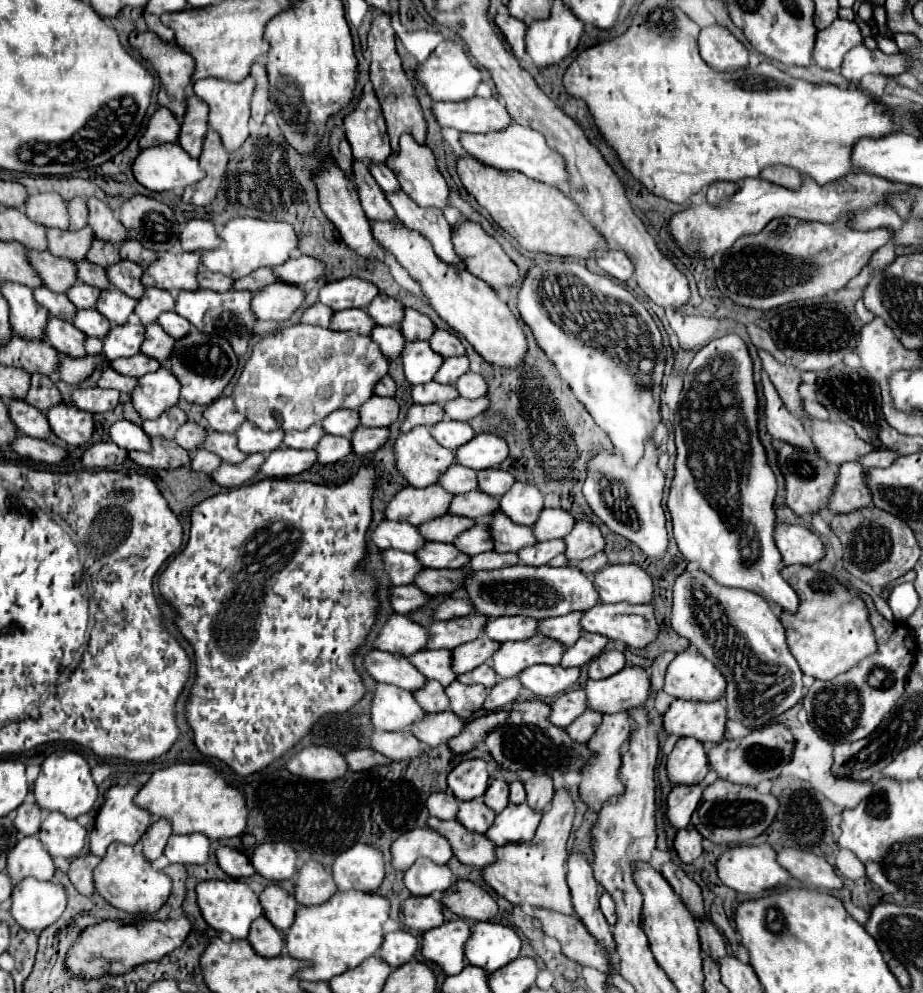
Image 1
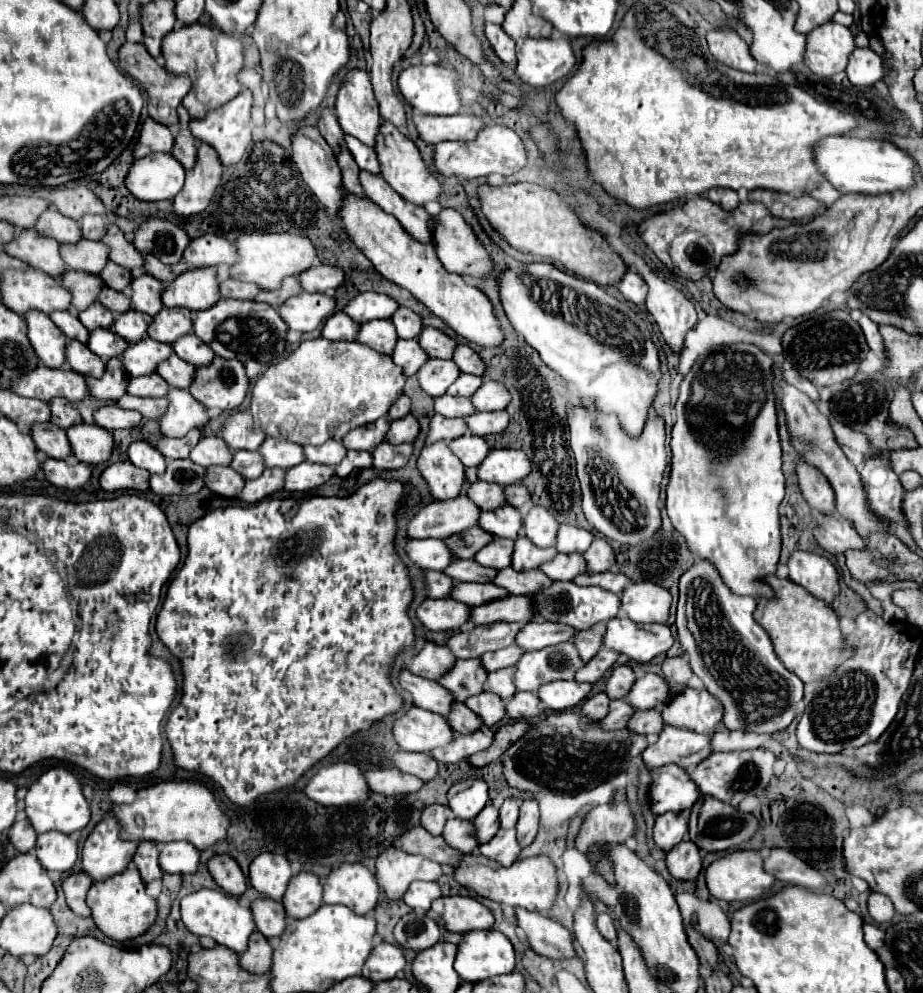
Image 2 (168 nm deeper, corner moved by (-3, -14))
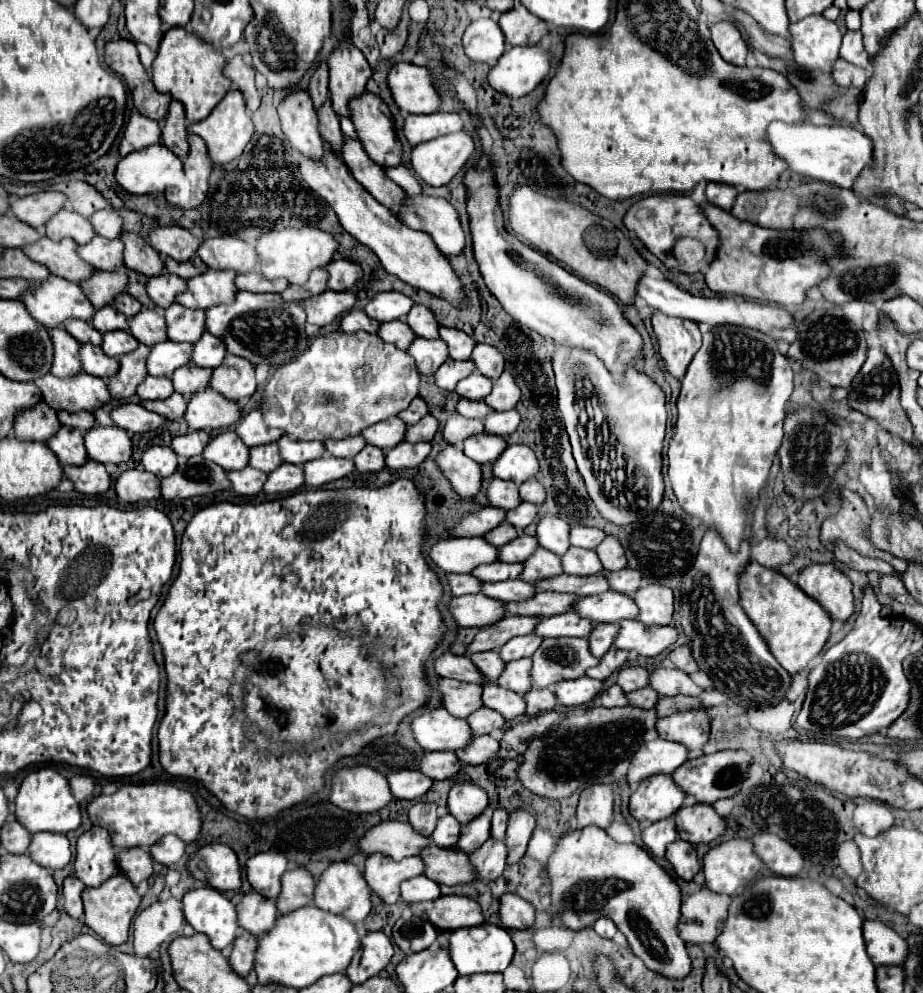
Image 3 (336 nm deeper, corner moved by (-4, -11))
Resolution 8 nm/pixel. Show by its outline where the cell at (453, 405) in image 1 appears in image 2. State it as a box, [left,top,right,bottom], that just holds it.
[466,410,510,436]

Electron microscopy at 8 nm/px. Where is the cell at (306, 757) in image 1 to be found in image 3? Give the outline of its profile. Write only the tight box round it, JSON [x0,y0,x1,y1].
[329,765,393,813]

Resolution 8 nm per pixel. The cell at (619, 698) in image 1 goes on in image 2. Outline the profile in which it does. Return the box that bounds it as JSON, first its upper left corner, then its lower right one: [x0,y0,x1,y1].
[626,674,670,710]

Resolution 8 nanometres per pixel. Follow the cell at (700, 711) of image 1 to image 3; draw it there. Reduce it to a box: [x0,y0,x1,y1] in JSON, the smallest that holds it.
[627,739,689,783]

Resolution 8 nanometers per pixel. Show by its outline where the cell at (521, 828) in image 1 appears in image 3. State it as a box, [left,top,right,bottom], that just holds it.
[471,839,507,881]

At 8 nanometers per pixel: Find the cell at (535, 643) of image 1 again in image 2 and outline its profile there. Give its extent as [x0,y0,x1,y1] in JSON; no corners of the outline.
[514,642,584,692]

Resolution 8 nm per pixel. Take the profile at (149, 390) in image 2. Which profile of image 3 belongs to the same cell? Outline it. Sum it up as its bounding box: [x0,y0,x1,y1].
[137,377,173,399]

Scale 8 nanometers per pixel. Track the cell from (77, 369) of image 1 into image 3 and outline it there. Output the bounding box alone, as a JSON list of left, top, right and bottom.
[107,345,149,399]

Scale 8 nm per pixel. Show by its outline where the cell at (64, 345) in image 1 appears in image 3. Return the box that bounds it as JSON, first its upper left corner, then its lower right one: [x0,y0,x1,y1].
[79,343,119,379]

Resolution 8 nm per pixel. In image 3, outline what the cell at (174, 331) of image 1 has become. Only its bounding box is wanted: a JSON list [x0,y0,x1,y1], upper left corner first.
[191,333,225,369]

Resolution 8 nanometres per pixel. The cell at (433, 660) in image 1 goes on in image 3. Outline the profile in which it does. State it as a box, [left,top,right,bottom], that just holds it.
[471,651,505,683]

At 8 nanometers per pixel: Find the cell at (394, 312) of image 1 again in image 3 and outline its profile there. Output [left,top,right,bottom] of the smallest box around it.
[405,305,437,339]

